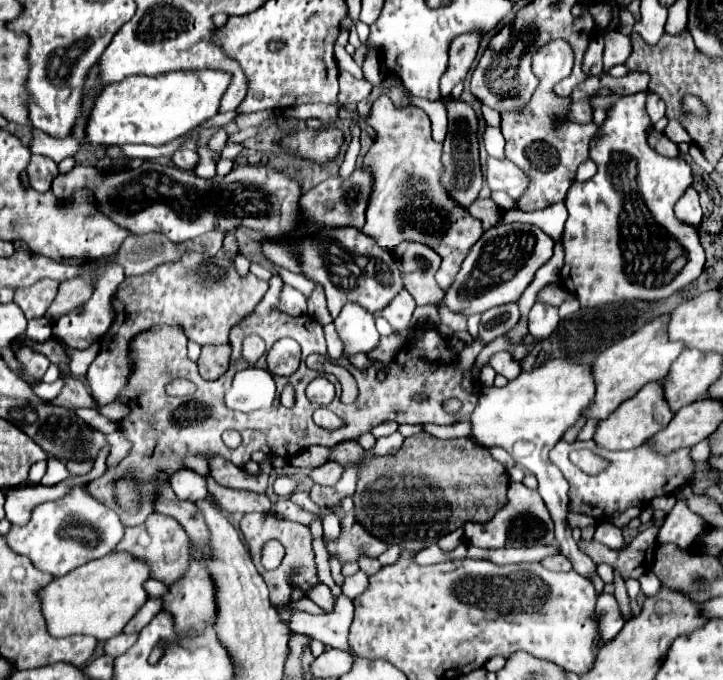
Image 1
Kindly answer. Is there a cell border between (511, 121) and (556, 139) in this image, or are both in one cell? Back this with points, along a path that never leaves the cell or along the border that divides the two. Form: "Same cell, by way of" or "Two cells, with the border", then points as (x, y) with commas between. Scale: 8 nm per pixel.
Same cell, by way of (517, 130)

